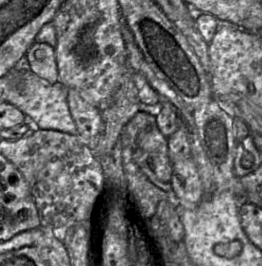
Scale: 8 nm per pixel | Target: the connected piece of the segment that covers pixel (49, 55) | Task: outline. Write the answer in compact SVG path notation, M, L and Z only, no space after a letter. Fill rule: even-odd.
M34 42L26 52L29 70L50 84L59 82L58 67L54 47L47 43Z

